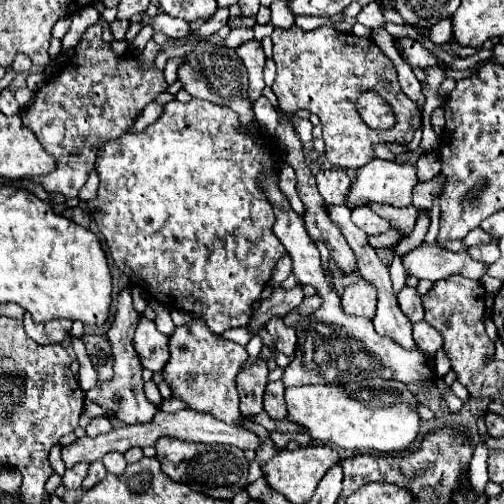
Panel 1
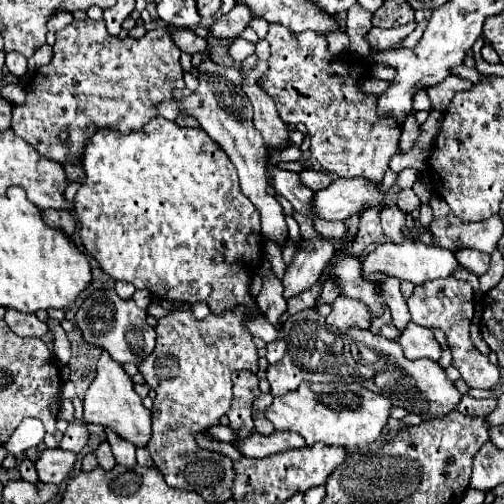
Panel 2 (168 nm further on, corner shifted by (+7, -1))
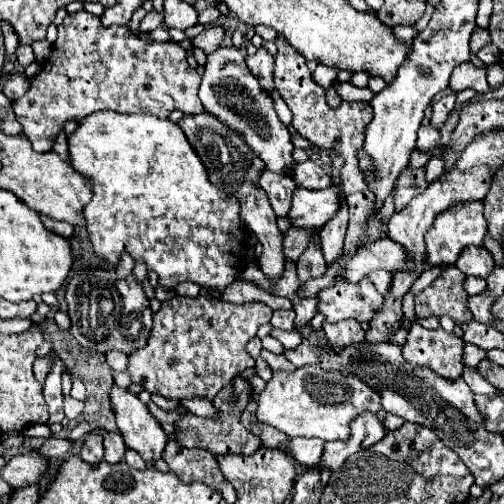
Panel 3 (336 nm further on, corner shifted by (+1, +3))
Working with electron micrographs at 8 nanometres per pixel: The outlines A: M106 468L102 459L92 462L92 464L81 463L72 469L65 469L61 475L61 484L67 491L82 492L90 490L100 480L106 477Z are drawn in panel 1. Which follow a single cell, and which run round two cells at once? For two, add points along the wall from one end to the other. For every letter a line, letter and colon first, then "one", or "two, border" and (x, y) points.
A: two, border (89, 465), (81, 482), (82, 490)

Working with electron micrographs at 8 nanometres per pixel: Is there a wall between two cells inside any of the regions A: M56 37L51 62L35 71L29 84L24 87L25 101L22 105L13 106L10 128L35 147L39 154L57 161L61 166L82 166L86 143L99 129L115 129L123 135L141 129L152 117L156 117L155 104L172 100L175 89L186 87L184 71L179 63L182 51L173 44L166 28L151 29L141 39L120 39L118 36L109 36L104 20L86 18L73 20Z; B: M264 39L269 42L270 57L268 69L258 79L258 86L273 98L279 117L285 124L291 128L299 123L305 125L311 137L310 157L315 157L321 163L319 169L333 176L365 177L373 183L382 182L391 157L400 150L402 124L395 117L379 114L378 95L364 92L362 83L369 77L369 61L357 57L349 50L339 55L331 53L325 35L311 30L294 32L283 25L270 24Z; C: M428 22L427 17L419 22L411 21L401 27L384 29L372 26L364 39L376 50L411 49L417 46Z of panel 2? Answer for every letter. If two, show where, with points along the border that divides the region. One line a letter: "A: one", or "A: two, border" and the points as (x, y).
A: one
B: one
C: two, border (417, 22), (416, 26), (402, 41), (392, 48)

